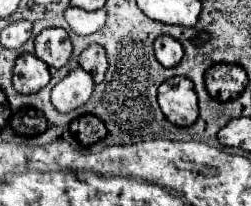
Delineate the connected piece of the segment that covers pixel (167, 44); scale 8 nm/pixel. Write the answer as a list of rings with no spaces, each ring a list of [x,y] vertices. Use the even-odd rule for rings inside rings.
[[[159,36],[155,40],[155,56],[165,66],[177,66],[183,58],[183,46],[173,36]]]

